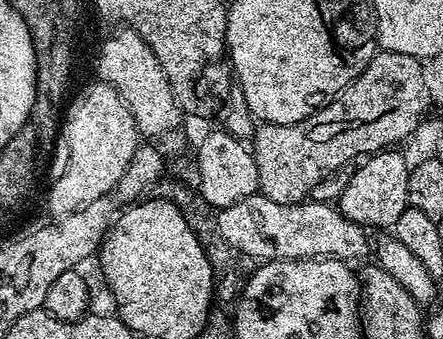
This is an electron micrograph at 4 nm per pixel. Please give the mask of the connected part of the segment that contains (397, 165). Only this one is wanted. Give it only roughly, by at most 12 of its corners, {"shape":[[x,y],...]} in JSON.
{"shape":[[397,150],[355,167],[343,215],[392,229],[409,207],[410,161]]}

